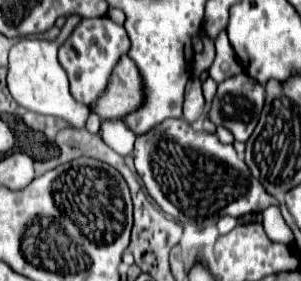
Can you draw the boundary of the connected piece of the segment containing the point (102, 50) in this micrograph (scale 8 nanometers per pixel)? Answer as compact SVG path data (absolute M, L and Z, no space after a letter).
M106 16L80 20L74 32L68 36L68 40L60 46L60 52L58 52L58 60L70 80L72 98L86 106L92 106L106 92L114 66L124 54L128 54L128 50L130 50L130 40L126 36L124 26L114 24Z

